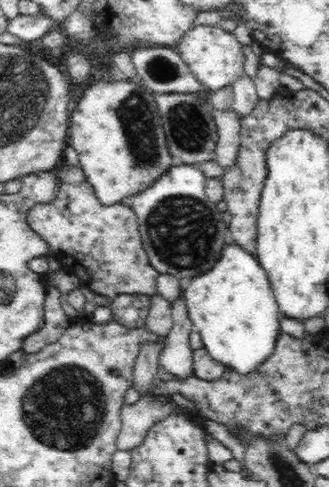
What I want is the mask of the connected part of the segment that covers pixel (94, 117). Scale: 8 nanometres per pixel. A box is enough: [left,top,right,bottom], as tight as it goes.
[67,73,174,204]

